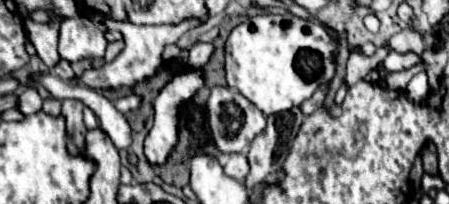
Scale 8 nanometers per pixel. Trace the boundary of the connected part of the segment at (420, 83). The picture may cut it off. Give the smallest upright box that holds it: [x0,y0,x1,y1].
[405,71,429,103]

